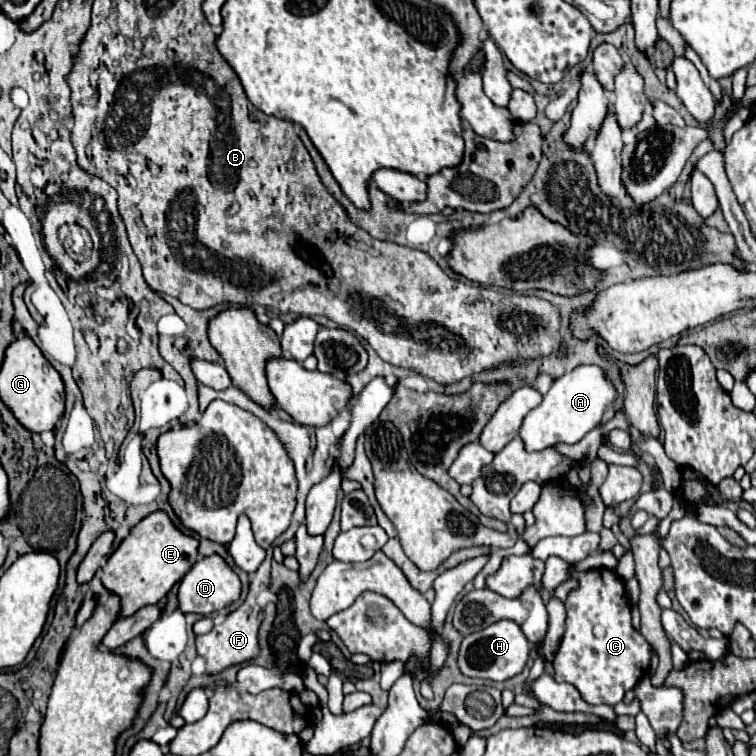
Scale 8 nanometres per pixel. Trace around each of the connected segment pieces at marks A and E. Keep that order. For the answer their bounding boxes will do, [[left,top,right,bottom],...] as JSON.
[[519,366,615,452],[103,510,199,616]]

